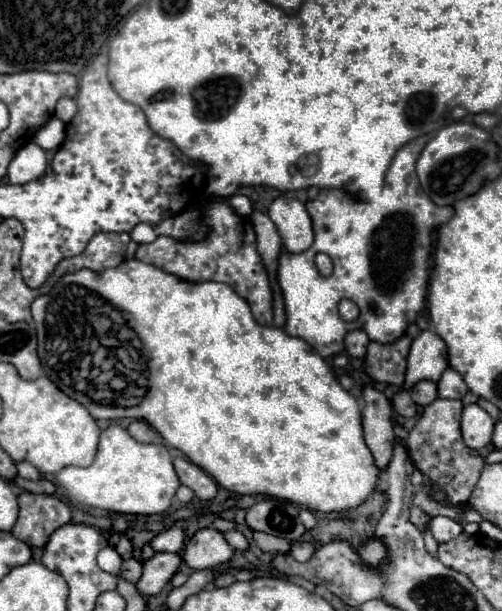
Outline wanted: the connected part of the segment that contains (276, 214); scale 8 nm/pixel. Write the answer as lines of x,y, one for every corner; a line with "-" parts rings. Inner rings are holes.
278,197
270,205
268,215
290,253
306,251
312,245
312,221
308,219
304,203
294,197

